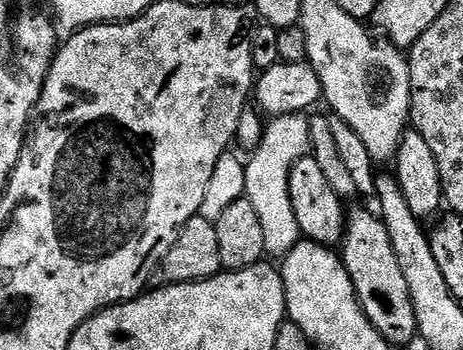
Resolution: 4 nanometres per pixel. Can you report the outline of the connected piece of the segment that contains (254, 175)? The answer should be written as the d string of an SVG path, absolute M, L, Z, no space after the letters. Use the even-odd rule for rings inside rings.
M291 113L271 118L265 124L262 139L257 143L255 149L251 150L249 157L252 158L247 158L243 196L250 199L254 212L258 214L258 219L262 222L262 232L266 234L266 254L269 258L284 258L302 240L298 219L294 215L294 203L290 203L290 171L294 167L294 163L298 163L298 159L309 156L311 148L309 118L304 113Z

